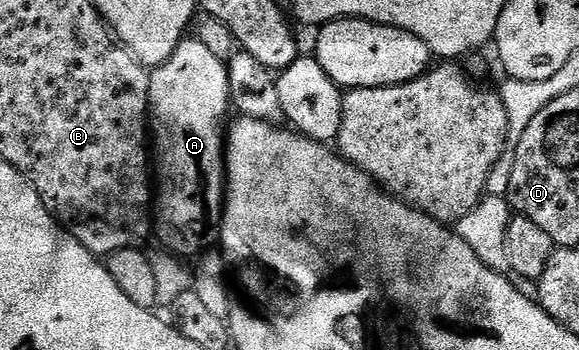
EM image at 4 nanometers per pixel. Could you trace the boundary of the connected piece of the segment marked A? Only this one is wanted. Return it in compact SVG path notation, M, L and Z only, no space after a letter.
M182 40L178 42L175 52L159 66L152 67L149 76L149 121L151 127L151 142L155 147L155 238L166 251L178 256L197 254L208 251L209 245L218 241L221 232L221 211L225 205L225 139L227 137L227 121L225 117L231 114L231 95L229 92L229 67L222 59L217 58L205 47L195 40Z

